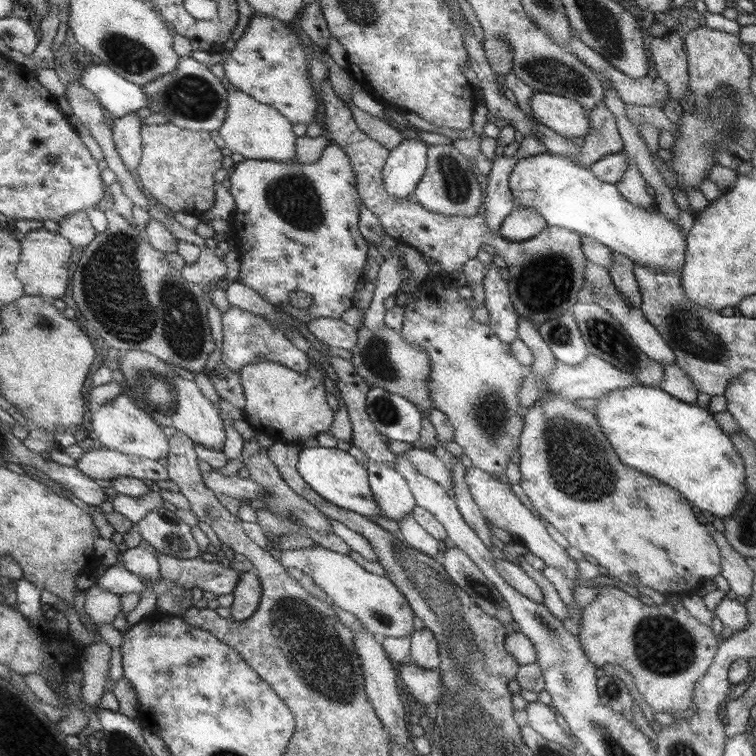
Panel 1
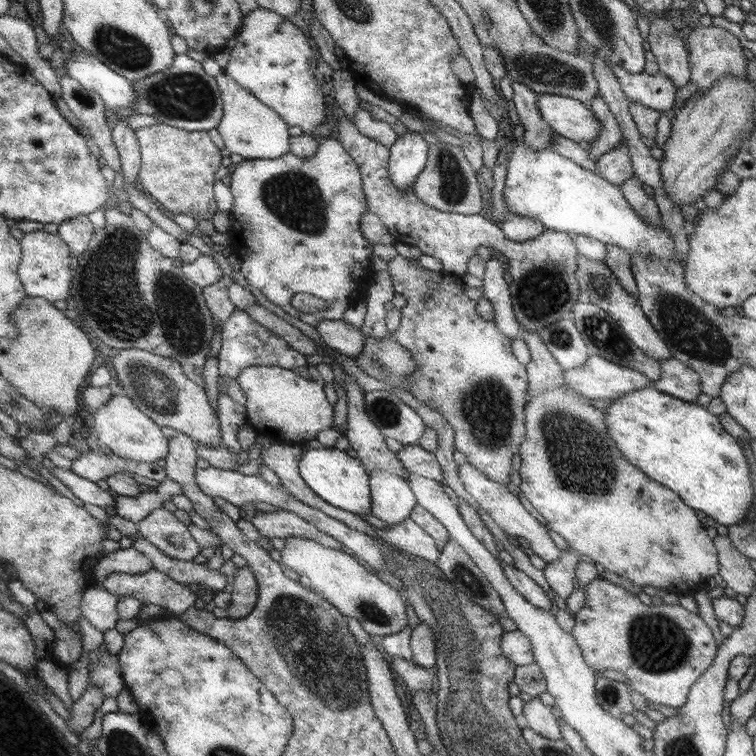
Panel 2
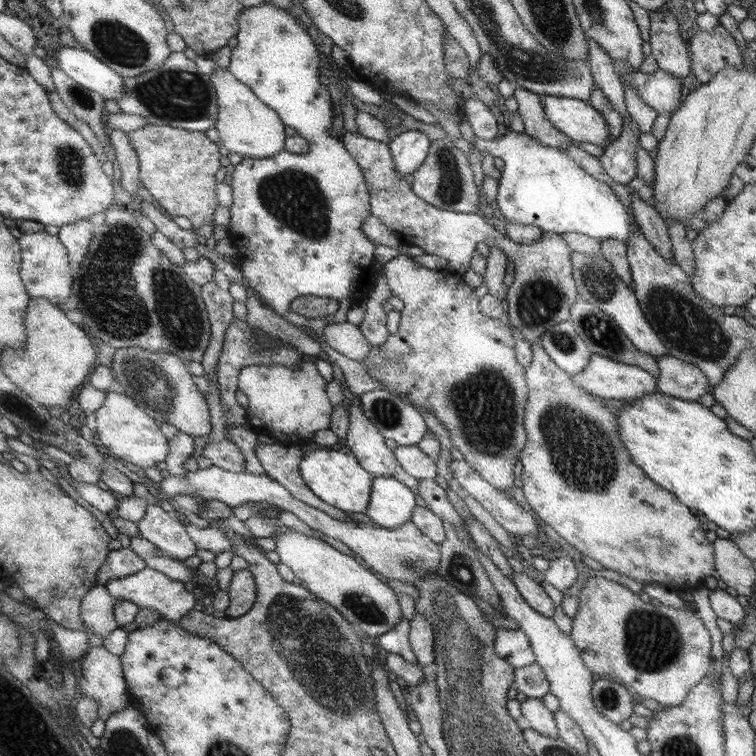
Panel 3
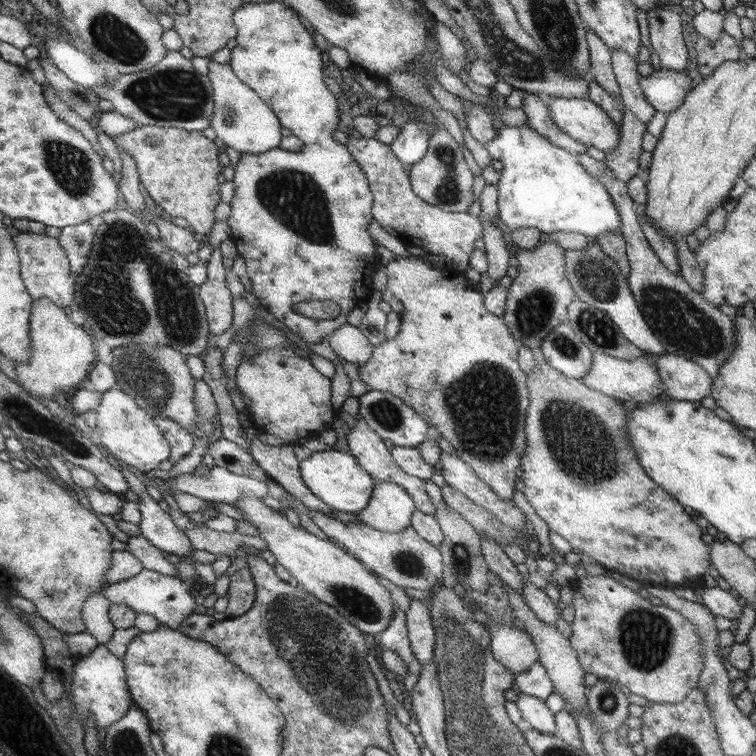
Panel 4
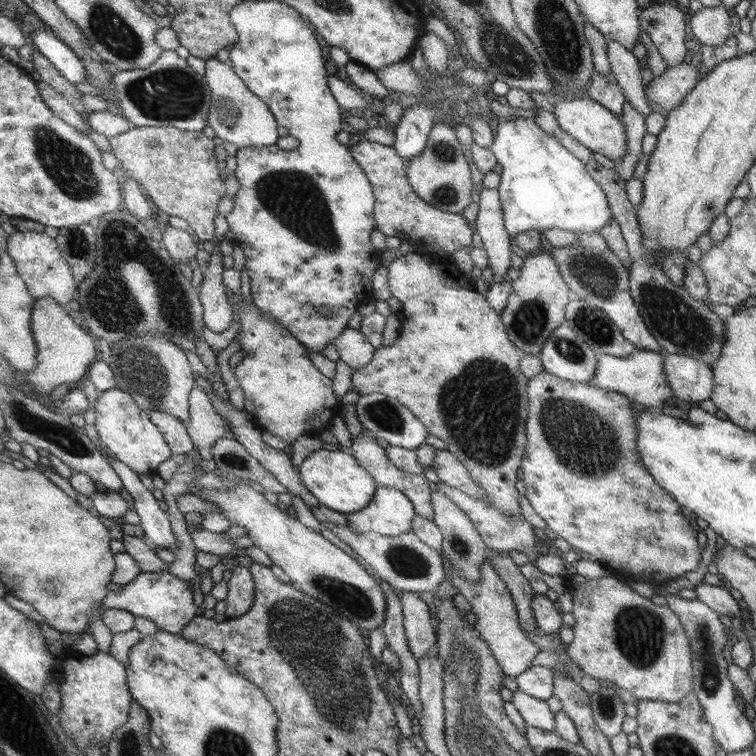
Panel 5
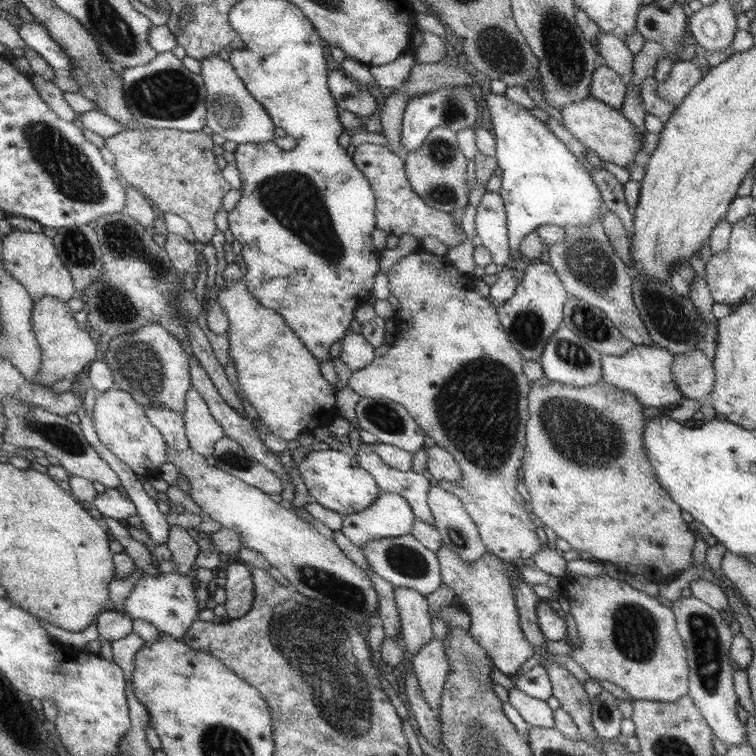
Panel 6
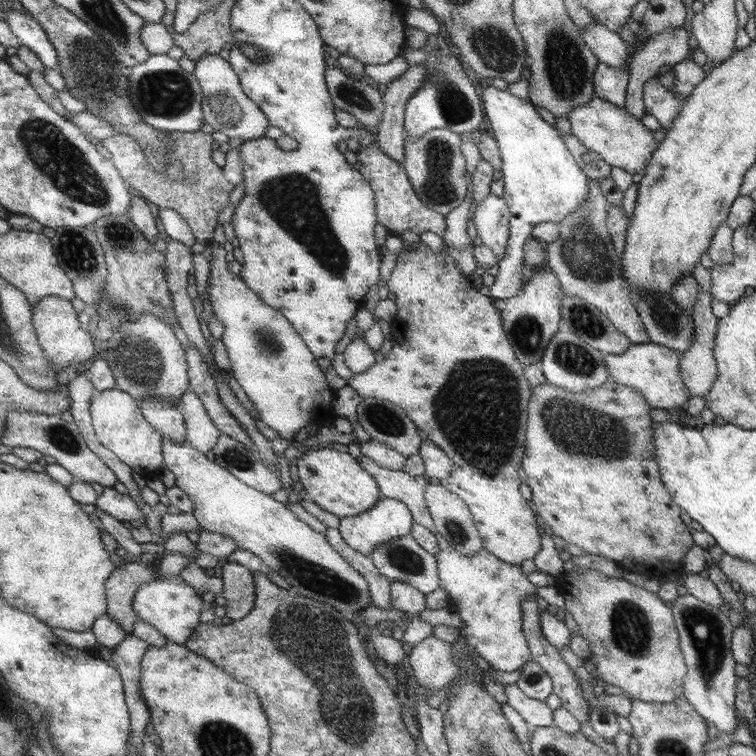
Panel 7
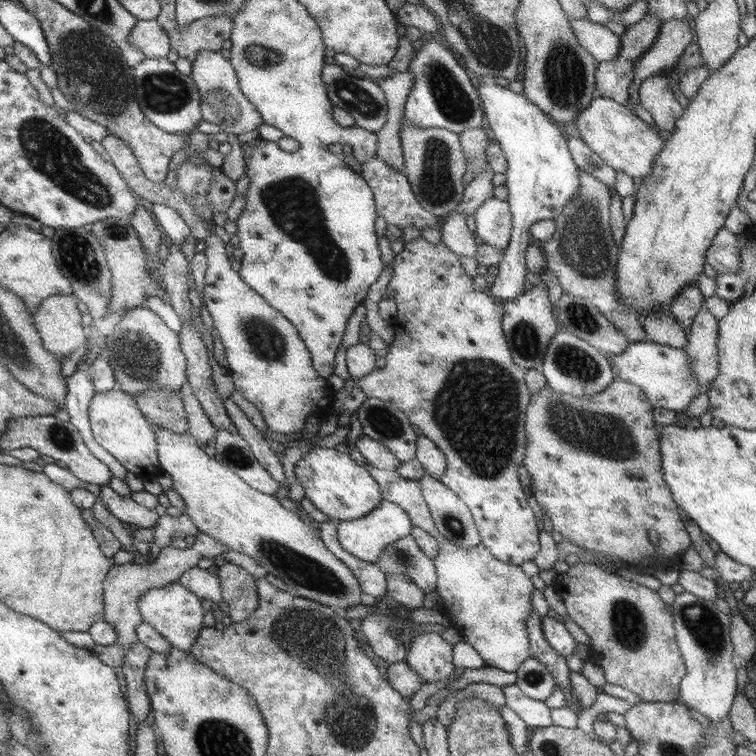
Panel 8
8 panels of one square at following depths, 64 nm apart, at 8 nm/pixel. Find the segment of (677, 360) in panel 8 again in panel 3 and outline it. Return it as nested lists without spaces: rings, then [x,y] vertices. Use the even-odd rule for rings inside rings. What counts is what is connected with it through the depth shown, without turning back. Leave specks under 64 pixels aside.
[[[591,355],[588,365],[572,378],[599,399],[635,401],[657,388],[656,378],[645,369],[599,355]]]

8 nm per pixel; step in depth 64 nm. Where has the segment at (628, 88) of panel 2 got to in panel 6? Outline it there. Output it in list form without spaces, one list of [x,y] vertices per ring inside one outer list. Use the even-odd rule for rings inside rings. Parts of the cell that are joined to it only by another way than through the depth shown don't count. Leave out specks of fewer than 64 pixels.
[[[677,61],[671,66],[669,76],[665,81],[658,82],[656,93],[666,101],[677,104],[701,80],[699,68],[689,61]]]

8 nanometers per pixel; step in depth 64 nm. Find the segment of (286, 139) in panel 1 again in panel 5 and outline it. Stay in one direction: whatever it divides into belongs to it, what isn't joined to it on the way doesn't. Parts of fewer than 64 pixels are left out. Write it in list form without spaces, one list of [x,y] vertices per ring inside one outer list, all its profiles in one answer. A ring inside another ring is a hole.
[[[215,57],[205,61],[204,79],[210,90],[209,110],[206,124],[213,129],[214,136],[225,142],[231,142],[236,148],[269,146],[277,140],[276,119],[261,99],[257,98],[235,76],[229,68],[229,63],[219,62]]]

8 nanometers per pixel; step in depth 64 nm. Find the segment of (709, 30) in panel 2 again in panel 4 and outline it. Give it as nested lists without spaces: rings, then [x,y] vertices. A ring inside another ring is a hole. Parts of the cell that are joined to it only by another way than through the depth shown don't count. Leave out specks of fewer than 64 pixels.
[[[722,32],[721,36],[713,42],[702,36],[698,37],[695,50],[695,63],[702,78],[709,76],[723,62],[737,62],[741,59],[740,44],[725,32]]]

